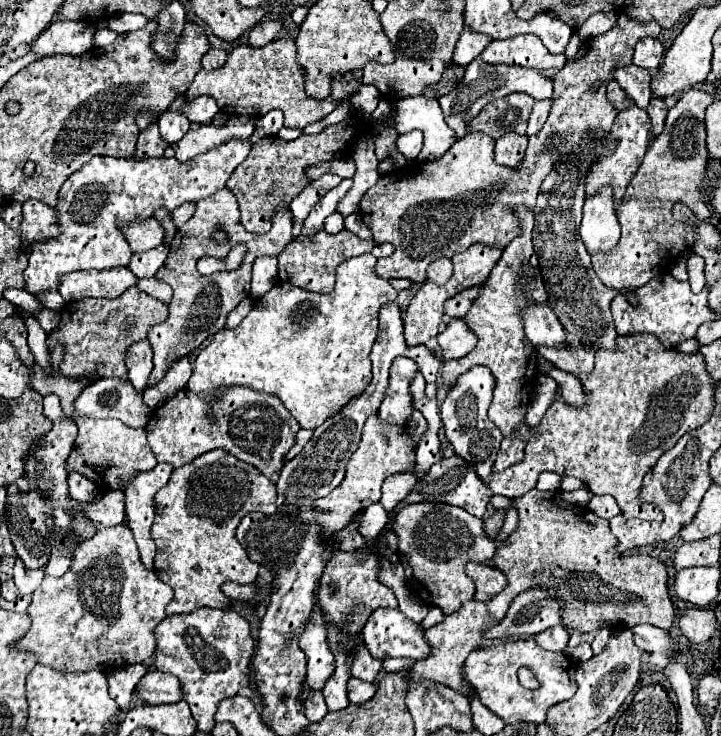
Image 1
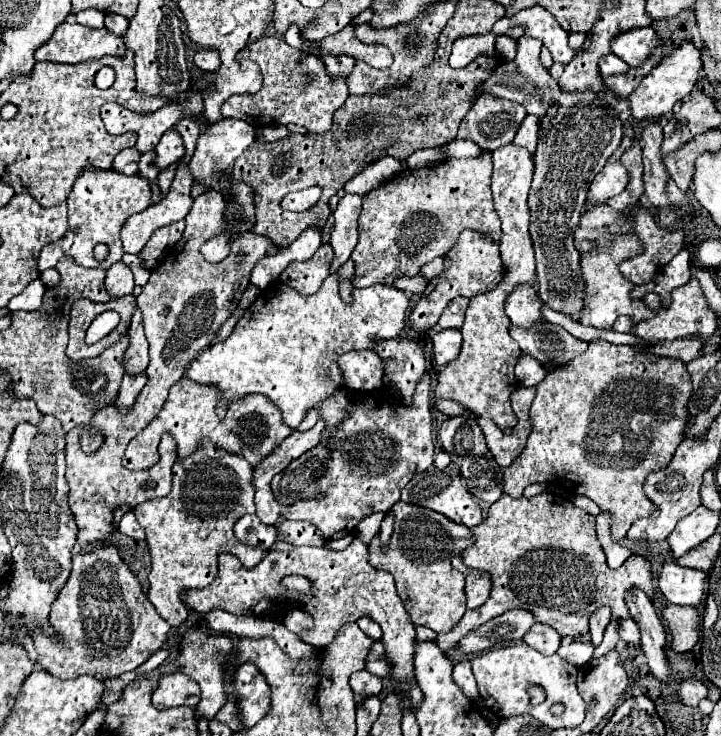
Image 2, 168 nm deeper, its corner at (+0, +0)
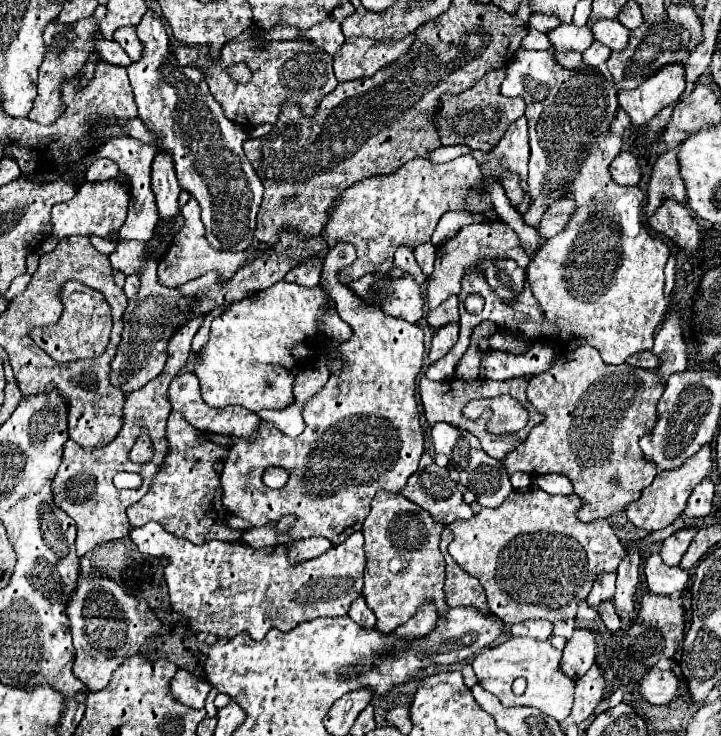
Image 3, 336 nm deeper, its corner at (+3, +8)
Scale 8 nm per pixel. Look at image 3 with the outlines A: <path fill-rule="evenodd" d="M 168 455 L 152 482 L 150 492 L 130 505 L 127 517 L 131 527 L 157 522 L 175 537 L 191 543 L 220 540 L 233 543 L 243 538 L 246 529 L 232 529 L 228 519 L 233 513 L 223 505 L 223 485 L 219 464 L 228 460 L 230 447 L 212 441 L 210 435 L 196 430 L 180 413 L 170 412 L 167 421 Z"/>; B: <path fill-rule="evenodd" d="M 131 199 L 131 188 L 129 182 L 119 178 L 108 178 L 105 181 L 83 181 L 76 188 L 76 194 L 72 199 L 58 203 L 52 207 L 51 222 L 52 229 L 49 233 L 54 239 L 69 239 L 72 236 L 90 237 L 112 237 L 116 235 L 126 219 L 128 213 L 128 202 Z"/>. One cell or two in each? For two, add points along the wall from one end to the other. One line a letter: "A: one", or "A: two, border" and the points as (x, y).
A: one
B: one

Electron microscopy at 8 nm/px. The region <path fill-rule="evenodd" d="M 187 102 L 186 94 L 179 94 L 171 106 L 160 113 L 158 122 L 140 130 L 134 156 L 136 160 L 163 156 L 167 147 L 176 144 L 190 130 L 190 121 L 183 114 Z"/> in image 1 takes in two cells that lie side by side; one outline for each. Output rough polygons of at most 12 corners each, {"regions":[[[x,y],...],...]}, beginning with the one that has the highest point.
{"regions":[[[179,94],[158,120],[160,137],[176,144],[190,130],[183,114],[186,94]],[[158,122],[140,130],[134,158],[161,157],[170,144]]]}

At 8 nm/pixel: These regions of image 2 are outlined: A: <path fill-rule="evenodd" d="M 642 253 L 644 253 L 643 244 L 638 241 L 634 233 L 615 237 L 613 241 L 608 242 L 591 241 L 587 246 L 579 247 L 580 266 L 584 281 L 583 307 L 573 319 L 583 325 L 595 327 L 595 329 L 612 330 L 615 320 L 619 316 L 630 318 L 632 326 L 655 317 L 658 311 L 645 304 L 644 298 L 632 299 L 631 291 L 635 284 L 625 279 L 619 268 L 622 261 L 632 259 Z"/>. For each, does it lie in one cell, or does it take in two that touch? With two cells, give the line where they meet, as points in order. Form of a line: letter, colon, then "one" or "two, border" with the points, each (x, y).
A: one

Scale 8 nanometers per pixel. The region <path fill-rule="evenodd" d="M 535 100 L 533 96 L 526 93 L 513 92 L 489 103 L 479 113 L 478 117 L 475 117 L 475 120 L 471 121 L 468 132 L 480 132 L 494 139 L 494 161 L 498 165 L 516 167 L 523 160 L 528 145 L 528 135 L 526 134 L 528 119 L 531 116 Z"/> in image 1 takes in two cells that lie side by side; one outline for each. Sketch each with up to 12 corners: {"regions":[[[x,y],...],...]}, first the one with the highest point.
{"regions":[[[513,92],[489,103],[468,132],[496,140],[526,134],[535,98]],[[505,133],[494,140],[494,161],[516,167],[527,134]]]}

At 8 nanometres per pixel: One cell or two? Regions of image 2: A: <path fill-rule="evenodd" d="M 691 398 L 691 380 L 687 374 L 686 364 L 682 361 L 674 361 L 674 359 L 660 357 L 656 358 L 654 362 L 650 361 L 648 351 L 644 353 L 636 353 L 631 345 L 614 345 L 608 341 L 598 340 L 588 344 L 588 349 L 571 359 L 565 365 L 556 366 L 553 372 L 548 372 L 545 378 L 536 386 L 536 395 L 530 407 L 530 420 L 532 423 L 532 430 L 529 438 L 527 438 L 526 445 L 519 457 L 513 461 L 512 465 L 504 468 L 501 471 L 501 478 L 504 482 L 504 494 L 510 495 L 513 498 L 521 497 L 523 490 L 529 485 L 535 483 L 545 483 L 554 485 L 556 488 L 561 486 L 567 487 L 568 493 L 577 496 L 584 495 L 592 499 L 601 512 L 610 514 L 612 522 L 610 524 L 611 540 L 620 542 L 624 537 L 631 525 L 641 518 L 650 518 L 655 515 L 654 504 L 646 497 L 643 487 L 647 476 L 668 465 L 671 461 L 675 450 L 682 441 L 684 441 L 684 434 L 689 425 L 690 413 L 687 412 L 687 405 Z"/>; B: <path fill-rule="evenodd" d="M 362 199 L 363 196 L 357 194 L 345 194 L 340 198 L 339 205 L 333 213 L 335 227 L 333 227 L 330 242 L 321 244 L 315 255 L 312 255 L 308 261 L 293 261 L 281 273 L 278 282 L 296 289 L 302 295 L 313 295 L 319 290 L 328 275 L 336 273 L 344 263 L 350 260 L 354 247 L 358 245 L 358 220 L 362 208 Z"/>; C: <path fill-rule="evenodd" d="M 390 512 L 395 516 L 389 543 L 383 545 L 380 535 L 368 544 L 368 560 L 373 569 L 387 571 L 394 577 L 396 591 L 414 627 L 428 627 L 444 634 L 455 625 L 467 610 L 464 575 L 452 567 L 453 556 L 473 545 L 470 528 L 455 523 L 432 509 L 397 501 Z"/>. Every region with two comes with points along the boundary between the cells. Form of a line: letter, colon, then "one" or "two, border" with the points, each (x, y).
A: one
B: two, border (328, 243), (333, 251), (332, 261), (329, 266), (330, 273)
C: one

